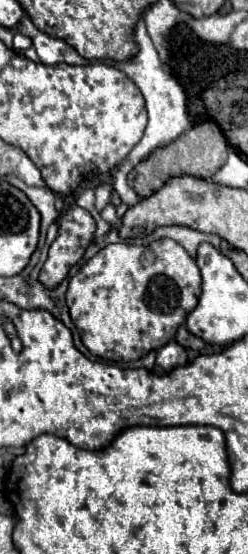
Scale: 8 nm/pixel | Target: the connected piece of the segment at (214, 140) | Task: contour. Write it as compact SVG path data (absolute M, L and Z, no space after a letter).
M202 122L190 128L184 136L166 144L164 148L158 148L156 152L152 152L150 158L138 162L128 174L128 184L134 188L134 192L140 198L148 198L152 196L152 192L160 190L174 176L196 176L196 178L208 180L224 166L226 152L228 152L228 142L222 130L214 122Z

